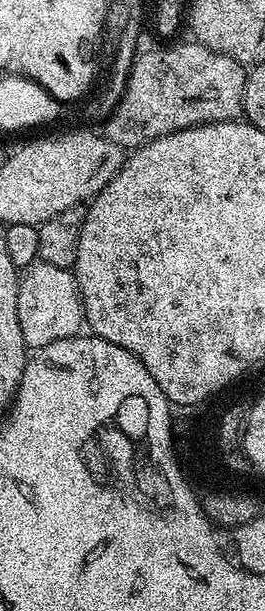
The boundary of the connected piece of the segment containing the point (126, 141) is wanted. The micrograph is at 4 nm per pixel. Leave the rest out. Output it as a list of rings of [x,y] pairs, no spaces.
[[[188,40],[181,47],[169,46],[166,50],[152,48],[142,56],[139,70],[128,73],[125,91],[117,106],[103,122],[103,137],[111,144],[119,144],[132,152],[138,146],[146,146],[164,134],[186,130],[192,126],[205,126],[208,122],[231,122],[242,113],[241,101],[245,87],[246,67],[227,56],[217,54],[196,40]]]

